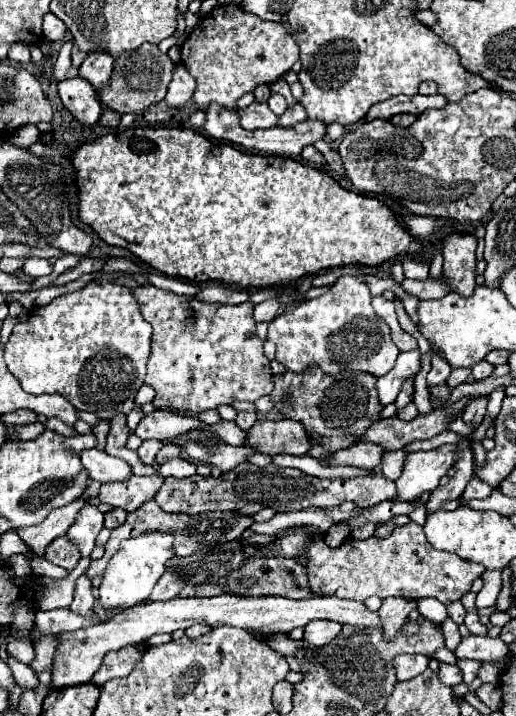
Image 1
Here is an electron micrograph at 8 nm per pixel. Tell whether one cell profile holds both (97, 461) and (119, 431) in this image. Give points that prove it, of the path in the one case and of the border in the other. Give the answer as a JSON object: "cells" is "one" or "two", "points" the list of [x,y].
{"cells":"two","points":[[104,451],[107,454],[126,460],[131,465],[134,475]]}

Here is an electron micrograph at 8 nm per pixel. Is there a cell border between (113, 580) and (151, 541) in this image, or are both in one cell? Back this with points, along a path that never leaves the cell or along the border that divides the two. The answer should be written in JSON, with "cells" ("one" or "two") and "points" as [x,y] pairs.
{"cells":"one","points":[[120,568]]}

